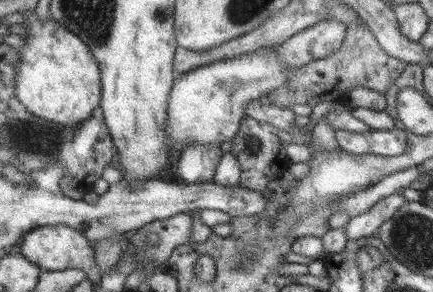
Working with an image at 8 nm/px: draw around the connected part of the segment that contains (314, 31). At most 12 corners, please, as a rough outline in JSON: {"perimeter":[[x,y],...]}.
{"perimeter":[[324,19],[278,44],[298,68],[326,59],[344,42],[346,25]]}

